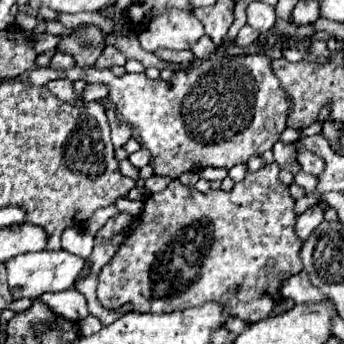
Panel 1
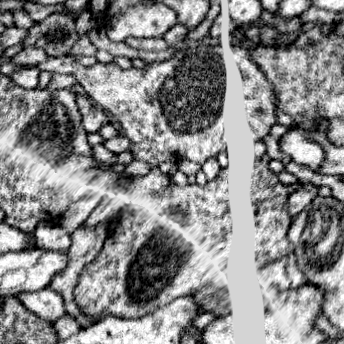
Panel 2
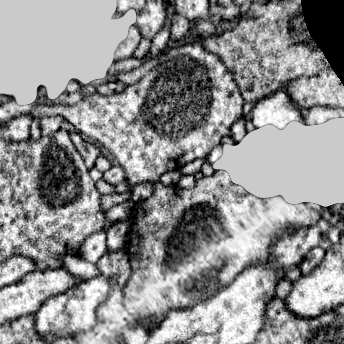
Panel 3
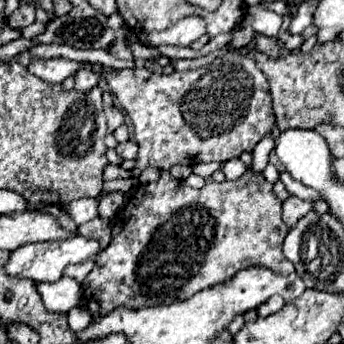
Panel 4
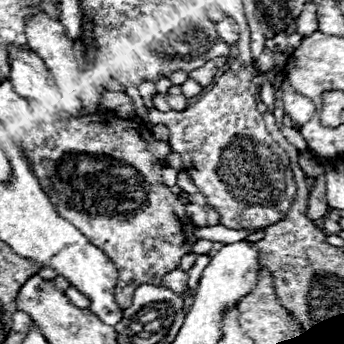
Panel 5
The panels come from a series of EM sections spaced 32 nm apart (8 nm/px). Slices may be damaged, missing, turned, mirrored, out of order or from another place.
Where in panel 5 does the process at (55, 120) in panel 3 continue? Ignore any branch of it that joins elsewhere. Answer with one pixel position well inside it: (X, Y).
(228, 31)

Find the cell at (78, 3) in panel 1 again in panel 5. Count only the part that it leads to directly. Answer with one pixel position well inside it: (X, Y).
(330, 19)

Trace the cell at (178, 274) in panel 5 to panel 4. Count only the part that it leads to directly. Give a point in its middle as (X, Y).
(293, 208)

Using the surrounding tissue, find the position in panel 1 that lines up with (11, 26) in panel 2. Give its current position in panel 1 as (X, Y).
(38, 31)

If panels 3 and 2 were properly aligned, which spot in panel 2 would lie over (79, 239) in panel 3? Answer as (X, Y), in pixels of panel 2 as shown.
(60, 203)

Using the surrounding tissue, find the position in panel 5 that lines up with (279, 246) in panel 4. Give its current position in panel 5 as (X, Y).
(139, 285)

